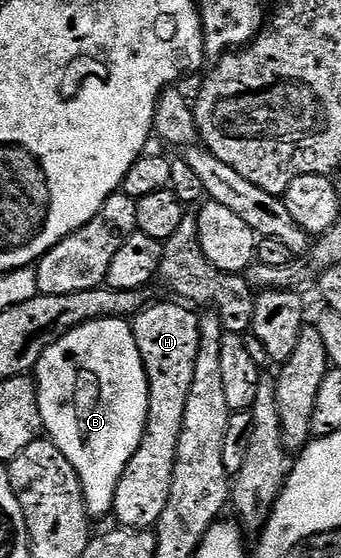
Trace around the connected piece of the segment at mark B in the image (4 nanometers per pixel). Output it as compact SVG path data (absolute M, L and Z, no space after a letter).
M123 317L94 319L65 333L45 353L33 372L35 388L39 394L39 408L43 431L55 440L57 449L79 474L83 496L87 502L87 514L92 517L112 514L117 497L117 481L125 473L125 465L137 453L141 437L147 428L149 413L149 385L147 369L137 347L132 324Z

